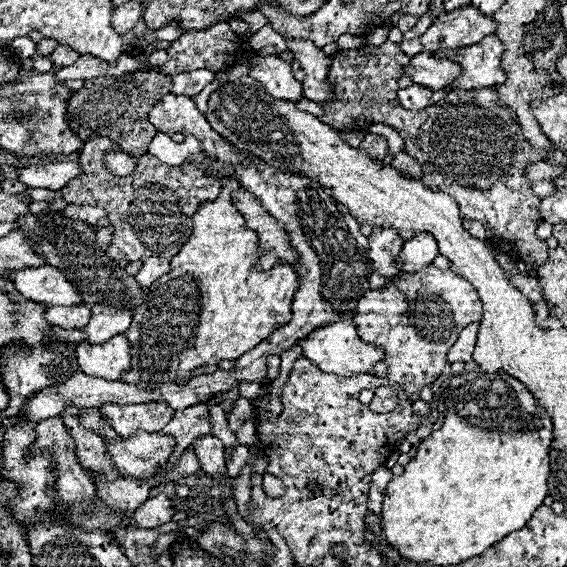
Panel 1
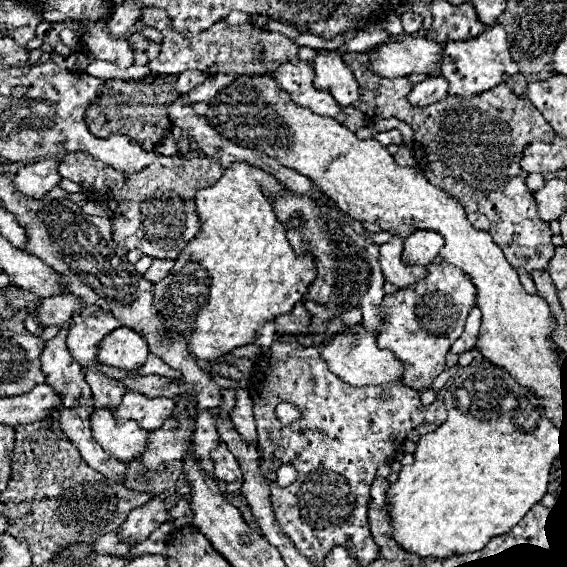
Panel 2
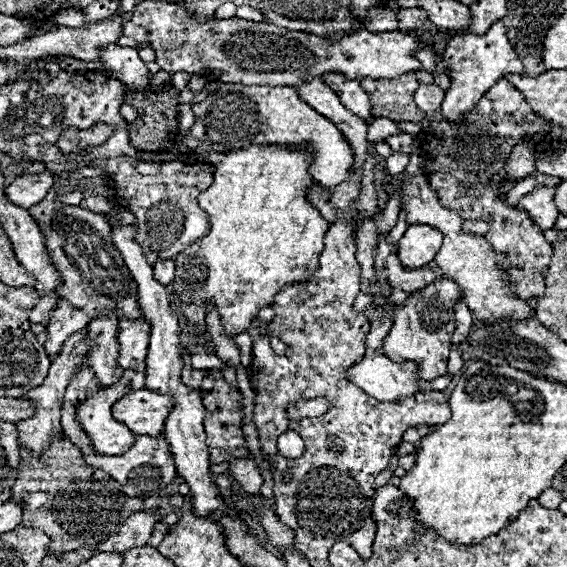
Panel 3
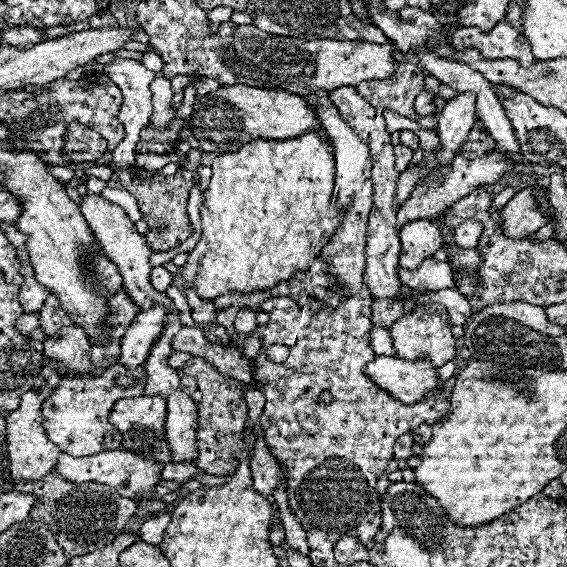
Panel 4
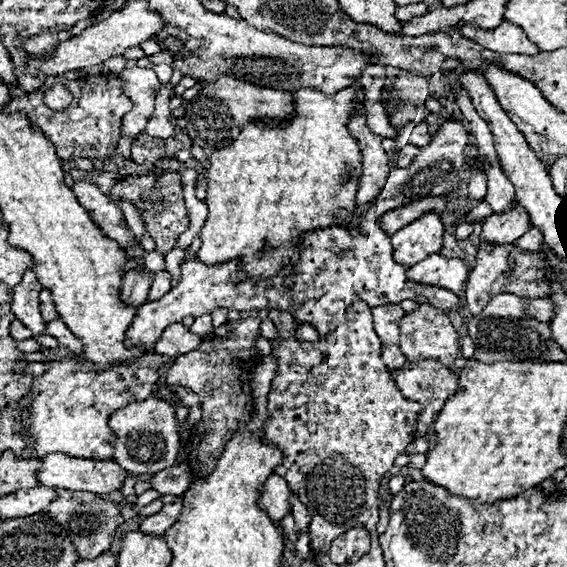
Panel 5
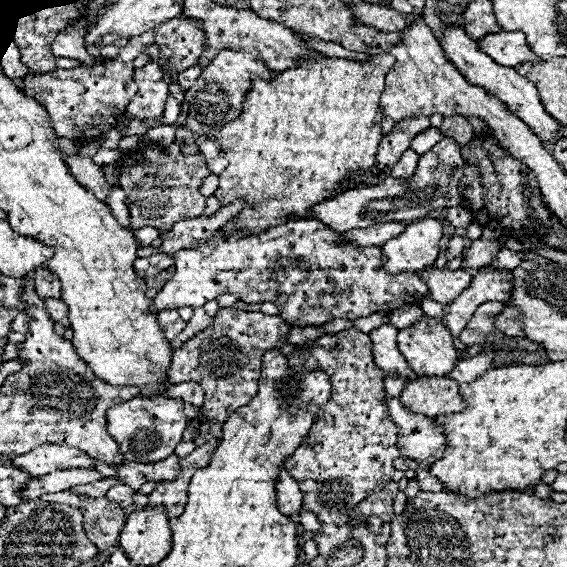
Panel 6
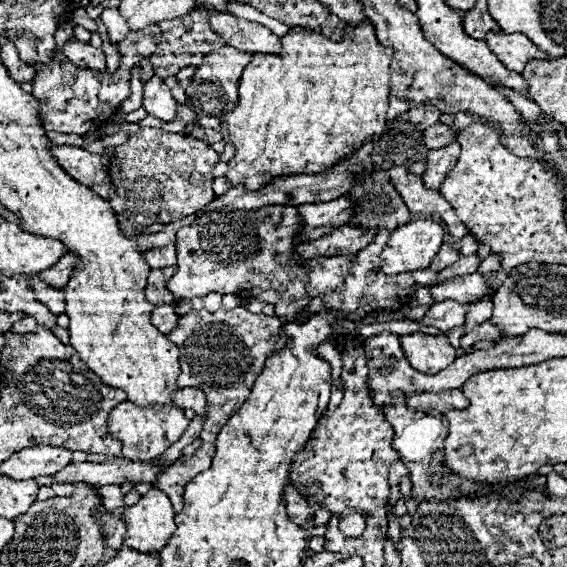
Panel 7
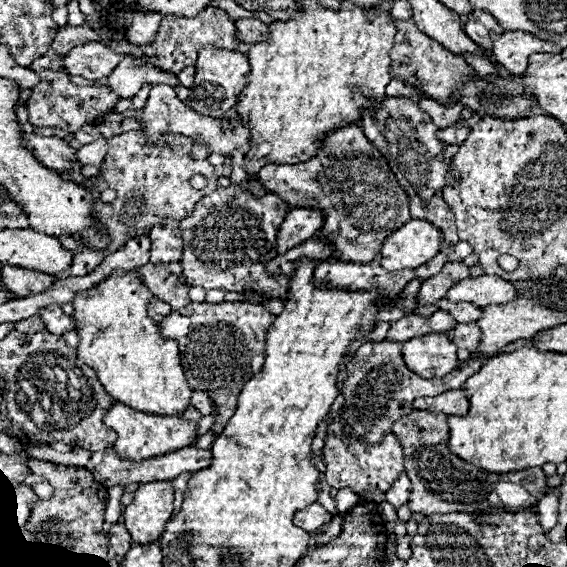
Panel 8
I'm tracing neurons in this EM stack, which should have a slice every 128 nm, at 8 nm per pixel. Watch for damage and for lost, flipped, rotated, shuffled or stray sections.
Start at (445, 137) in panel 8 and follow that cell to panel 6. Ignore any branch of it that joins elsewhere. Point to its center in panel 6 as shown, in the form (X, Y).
(425, 142)

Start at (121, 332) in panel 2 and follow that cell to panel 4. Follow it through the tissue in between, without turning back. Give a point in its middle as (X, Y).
(136, 342)

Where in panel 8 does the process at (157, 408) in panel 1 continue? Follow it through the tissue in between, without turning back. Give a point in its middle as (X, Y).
(141, 436)

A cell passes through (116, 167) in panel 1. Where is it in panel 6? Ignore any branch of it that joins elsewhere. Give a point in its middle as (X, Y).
(83, 104)

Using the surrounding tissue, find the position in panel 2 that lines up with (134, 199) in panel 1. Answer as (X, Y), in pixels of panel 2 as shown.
(139, 196)

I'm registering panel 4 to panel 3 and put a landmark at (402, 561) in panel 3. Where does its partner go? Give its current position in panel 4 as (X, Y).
(405, 555)

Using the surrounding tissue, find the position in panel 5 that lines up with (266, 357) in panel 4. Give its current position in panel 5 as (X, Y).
(266, 360)

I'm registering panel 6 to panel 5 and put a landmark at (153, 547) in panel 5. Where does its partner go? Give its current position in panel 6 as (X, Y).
(156, 538)

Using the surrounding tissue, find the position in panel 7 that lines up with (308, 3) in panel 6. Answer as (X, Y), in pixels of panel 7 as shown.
(308, 3)

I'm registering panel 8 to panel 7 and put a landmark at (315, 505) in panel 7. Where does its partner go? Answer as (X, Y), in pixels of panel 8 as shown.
(315, 505)

